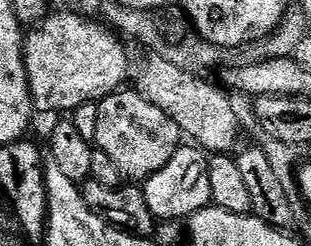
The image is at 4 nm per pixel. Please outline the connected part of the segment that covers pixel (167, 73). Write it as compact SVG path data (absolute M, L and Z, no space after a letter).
M149 52L144 56L146 58L139 59L137 63L134 61L128 67L132 89L155 107L161 108L171 120L175 120L182 135L190 143L196 144L210 155L225 156L236 151L241 126L237 123L236 112L229 107L226 91L220 85L217 87L204 82L204 77L176 67L159 54Z

